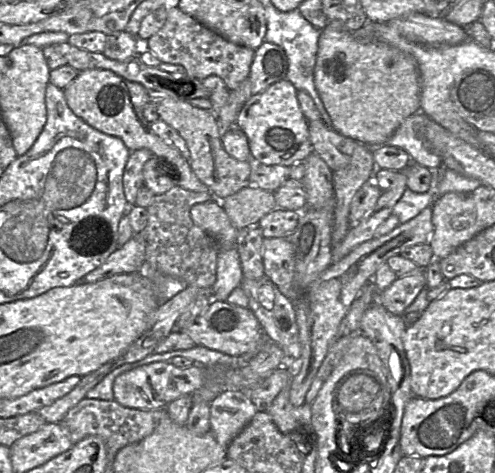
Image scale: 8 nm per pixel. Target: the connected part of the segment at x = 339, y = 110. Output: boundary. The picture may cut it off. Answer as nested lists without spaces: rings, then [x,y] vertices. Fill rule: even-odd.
[[[331,29],[320,31],[314,83],[331,118],[333,129],[372,148],[386,144],[405,119],[421,111],[420,72],[416,60],[385,43],[361,42],[347,31]]]

